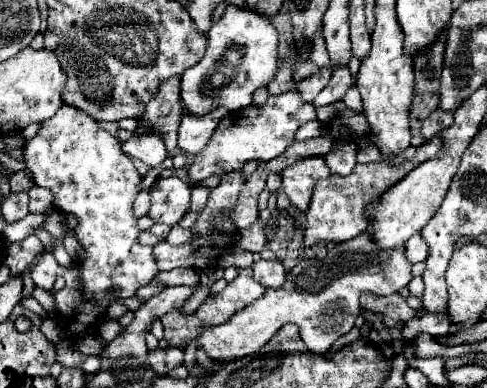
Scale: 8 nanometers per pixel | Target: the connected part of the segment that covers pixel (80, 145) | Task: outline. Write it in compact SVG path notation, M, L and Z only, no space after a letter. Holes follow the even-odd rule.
M62 105L52 119L46 119L42 123L40 133L24 143L24 157L26 167L32 171L34 183L38 187L46 187L48 191L52 191L54 207L64 215L76 217L78 221L76 239L86 249L86 259L82 263L73 262L74 269L61 266L52 253L44 252L38 263L31 267L32 281L36 287L50 291L54 295L58 317L62 319L68 337L78 337L80 333L98 333L96 323L102 315L106 315L106 309L114 301L110 297L110 291L116 291L120 299L132 297L142 285L150 283L160 273L158 265L154 263L152 247L144 247L138 243L140 229L138 219L134 217L132 211L136 195L140 193L142 175L136 171L132 159L122 153L120 141L114 135L100 129L94 119L90 119L86 113L70 105ZM58 277L64 279L64 287L56 291L54 283Z

